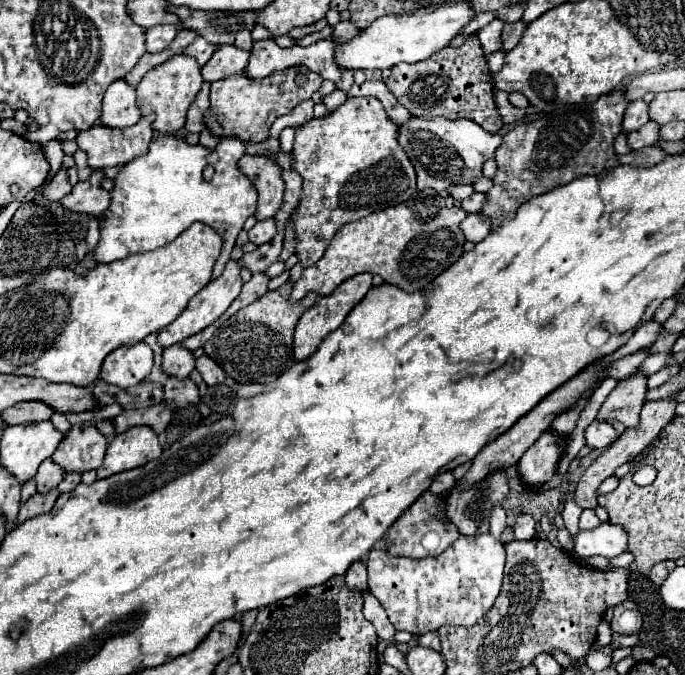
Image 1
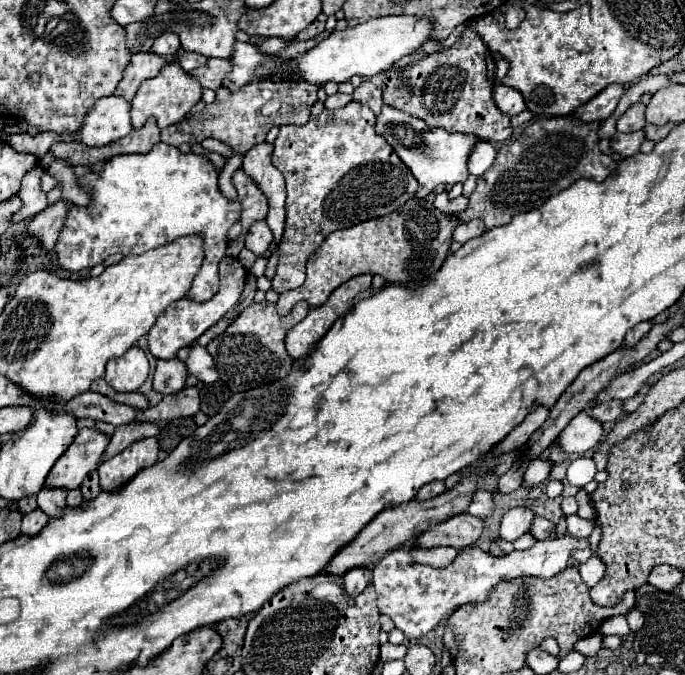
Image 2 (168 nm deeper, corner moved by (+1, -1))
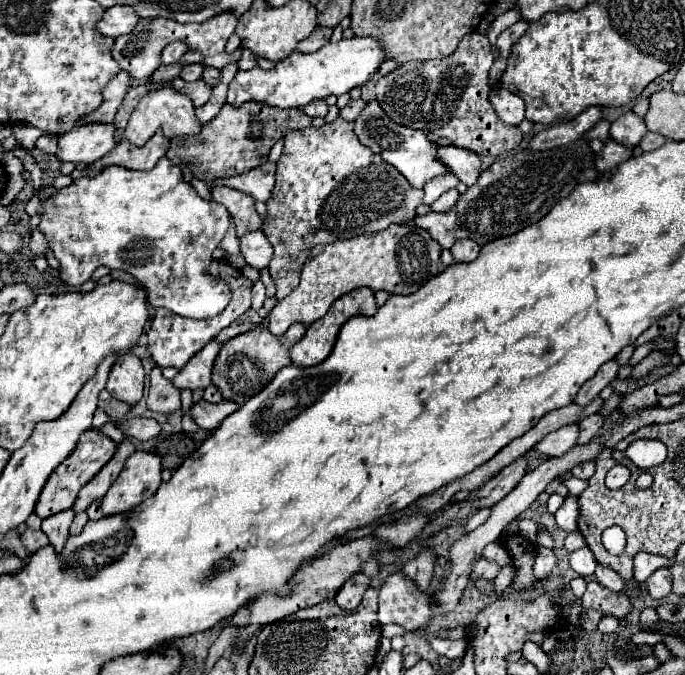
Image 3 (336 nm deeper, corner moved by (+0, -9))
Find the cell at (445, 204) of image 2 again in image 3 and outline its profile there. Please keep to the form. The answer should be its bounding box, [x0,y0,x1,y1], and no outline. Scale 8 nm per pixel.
[431,189,459,213]

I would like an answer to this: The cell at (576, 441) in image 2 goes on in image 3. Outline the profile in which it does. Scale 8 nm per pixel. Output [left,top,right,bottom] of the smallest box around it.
[535,425,579,457]

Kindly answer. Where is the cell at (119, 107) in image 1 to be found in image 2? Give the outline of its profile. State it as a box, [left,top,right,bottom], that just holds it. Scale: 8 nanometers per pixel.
[76,95,130,147]

